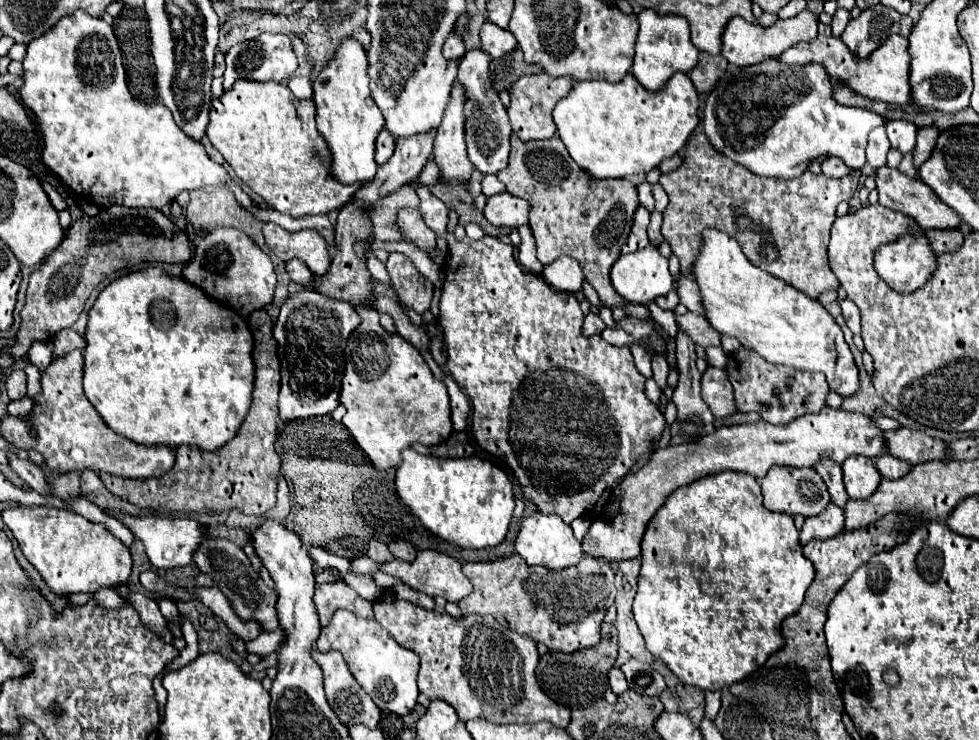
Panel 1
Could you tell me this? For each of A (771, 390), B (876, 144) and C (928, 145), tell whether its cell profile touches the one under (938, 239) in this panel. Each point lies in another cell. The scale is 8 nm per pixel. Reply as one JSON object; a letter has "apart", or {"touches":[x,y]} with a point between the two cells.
{"A":"apart","B":"apart","C":"apart"}

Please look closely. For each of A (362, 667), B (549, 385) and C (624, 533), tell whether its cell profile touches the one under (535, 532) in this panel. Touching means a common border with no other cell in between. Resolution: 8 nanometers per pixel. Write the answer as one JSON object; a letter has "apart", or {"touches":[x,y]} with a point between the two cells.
{"A":"apart","B":{"touches":[556,514]},"C":{"touches":[582,549]}}

